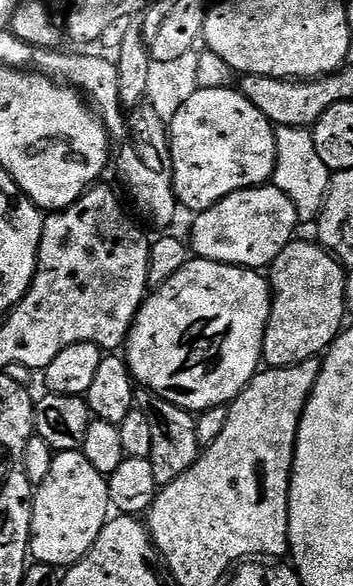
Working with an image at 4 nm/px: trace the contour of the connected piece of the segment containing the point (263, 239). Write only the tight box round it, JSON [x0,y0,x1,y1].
[189,184,300,271]

